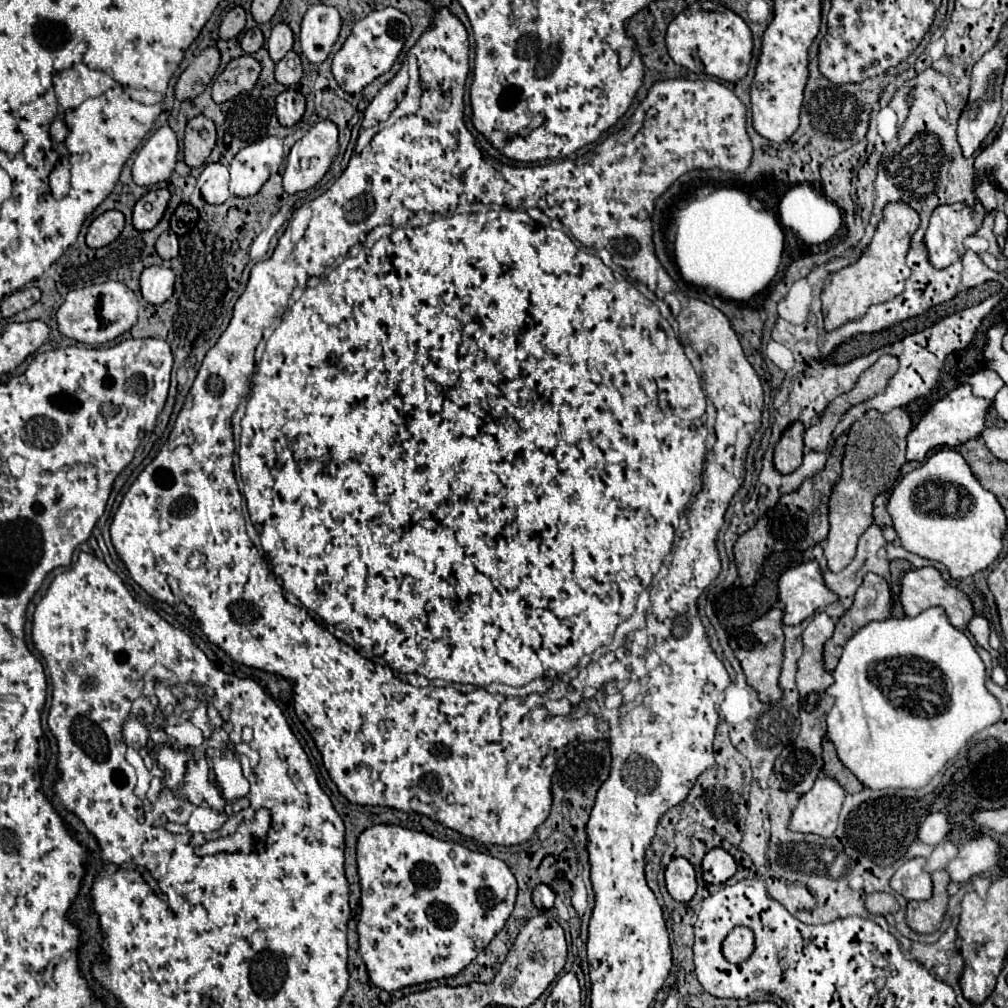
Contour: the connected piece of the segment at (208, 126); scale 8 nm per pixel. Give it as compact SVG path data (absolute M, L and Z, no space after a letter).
M206 116L188 120L184 136L184 162L188 166L202 166L216 144L214 122Z

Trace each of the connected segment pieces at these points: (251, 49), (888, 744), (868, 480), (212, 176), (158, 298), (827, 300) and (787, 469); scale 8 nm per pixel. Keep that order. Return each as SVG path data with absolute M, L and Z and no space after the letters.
M254 28L254 30L248 30L248 32L242 36L240 46L242 46L242 50L244 50L246 54L254 54L254 52L262 46L262 42L264 42L264 38L262 38L260 28Z
M928 608L922 614L914 616L914 618L886 618L882 622L870 622L864 628L860 628L846 644L842 650L842 656L838 660L836 670L832 672L834 676L834 684L826 690L830 696L836 698L830 714L826 716L826 724L828 724L828 732L826 736L832 740L838 758L842 760L842 764L846 764L846 768L866 786L866 788L922 788L924 784L928 784L942 768L944 764L956 756L956 752L980 730L988 728L990 724L994 724L994 720L998 720L1000 716L1000 704L998 700L986 690L984 680L986 680L986 670L984 670L984 662L980 660L978 652L974 650L972 642L968 640L968 636L960 630L956 630L948 618L946 612L942 608Z
M894 408L886 414L868 410L852 424L844 446L842 476L834 484L828 502L830 534L824 544L824 558L830 572L840 572L854 558L860 536L872 524L872 500L894 486L900 466L906 462L906 434L910 426L912 420L902 408Z
M206 164L198 176L198 188L208 204L222 204L230 198L228 168L224 164Z
M150 266L140 276L140 292L148 304L164 304L174 292L174 272L166 266Z
M888 202L882 212L882 220L876 226L872 242L864 248L862 256L838 270L832 272L822 290L822 312L826 330L834 330L846 320L862 318L870 304L878 304L882 300L890 300L904 290L904 282L910 276L910 268L906 266L906 252L910 246L910 238L920 224L918 212L910 208L906 202Z
M794 422L778 440L774 448L774 468L780 474L790 474L802 464L802 454L804 454L802 432L804 432L804 424Z

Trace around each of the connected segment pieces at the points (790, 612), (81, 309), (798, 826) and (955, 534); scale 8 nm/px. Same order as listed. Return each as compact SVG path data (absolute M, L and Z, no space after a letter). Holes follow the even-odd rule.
M804 562L786 570L778 580L778 598L784 604L784 624L800 624L818 608L838 600L822 580L818 562Z
M102 282L82 288L74 288L68 292L64 304L58 308L56 320L60 334L68 336L70 340L84 342L90 346L100 346L110 340L116 340L124 332L128 332L138 320L138 298L136 294L122 282ZM78 296L78 302L76 302ZM68 304L68 308L64 308Z
M828 776L816 778L812 790L800 796L798 806L792 810L788 830L832 838L844 794L844 788L836 780L830 780Z
M952 448L936 450L920 468L908 472L892 490L892 496L886 504L888 514L892 516L892 526L898 532L902 546L928 560L942 562L954 580L962 580L974 576L976 572L988 568L1000 554L1002 548L1002 534L1006 530L1006 516L996 500L996 496L982 488L982 484L970 472L970 466L962 458L960 452Z

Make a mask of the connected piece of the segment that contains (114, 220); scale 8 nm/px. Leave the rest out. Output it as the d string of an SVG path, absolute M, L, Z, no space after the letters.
M108 210L92 220L86 232L86 244L90 248L108 246L112 240L118 238L122 228L124 228L124 214L118 210Z

